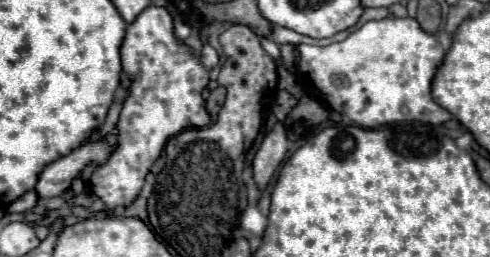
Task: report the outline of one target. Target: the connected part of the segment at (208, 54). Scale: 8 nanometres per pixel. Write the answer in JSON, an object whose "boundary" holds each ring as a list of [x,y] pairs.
{"boundary":[[[204,45],[200,59],[202,59],[202,65],[204,65],[206,71],[214,69],[220,63],[220,57],[218,57],[218,53],[216,53],[216,49],[212,45]]]}

